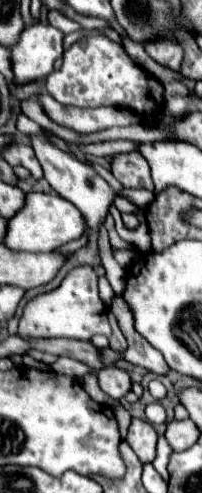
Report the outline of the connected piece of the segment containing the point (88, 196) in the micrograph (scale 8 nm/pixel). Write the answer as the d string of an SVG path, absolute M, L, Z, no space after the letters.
M29 135L29 139L31 139L31 147L33 147L33 151L35 151L35 157L37 157L37 161L39 161L41 167L43 167L43 177L47 179L47 183L49 183L63 199L71 201L71 203L83 213L83 217L85 217L85 221L87 221L87 225L89 225L91 229L99 229L99 227L103 225L105 215L107 215L107 211L109 211L109 207L111 207L111 203L113 203L113 199L115 199L117 195L125 197L141 208L146 208L155 198L154 192L145 189L125 188L121 192L115 191L115 189L111 189L109 183L107 183L103 177L99 177L89 165L83 165L83 163L79 163L75 157L71 157L69 153L61 151L61 149L59 149L57 145L53 145L47 137L43 137L43 135Z

